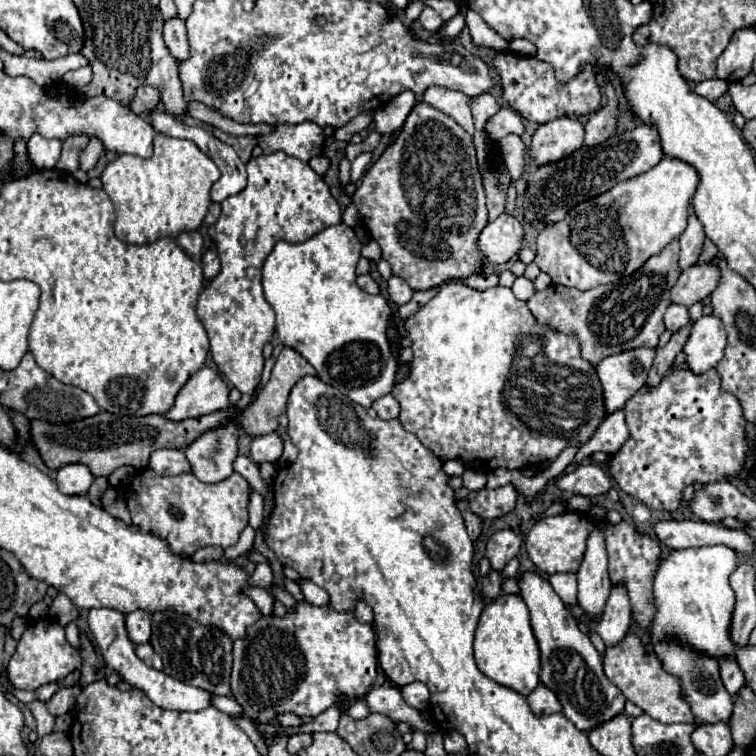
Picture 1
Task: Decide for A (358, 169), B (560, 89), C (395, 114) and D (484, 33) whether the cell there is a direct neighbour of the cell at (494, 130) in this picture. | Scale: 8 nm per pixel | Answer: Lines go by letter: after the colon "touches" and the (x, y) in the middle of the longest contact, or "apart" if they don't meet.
A: apart
B: touches (515, 111)
C: apart
D: apart

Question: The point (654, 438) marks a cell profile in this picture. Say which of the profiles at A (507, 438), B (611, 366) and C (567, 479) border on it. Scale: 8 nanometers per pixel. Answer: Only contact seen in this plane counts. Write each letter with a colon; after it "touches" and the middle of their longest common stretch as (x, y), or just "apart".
A: apart
B: touches (633, 394)
C: touches (610, 476)

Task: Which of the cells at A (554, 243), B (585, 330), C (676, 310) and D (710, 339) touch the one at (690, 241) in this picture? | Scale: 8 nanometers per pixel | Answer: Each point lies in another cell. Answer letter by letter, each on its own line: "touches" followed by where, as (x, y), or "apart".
A: touches (685, 226)
B: touches (678, 255)
C: apart
D: apart

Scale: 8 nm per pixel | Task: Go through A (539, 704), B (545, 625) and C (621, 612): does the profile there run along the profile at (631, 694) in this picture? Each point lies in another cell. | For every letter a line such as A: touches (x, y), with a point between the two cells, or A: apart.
A: apart
B: touches (611, 680)
C: touches (621, 640)

